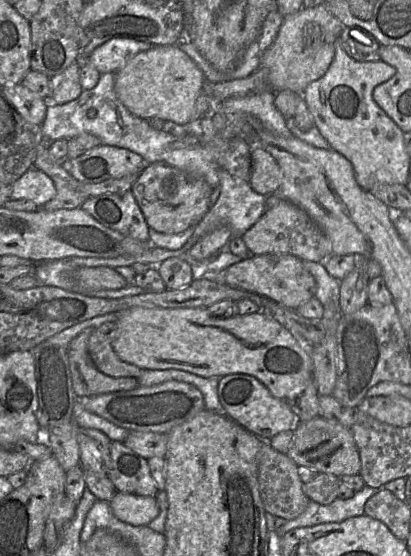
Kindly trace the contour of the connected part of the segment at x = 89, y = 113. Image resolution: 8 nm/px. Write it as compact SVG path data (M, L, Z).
M101 73L97 84L91 89L83 89L78 98L65 104L48 105L42 123L44 137L53 142L82 133L97 136L103 145L116 146L136 152L147 164L165 162L186 174L206 181L212 188L220 185L220 165L217 161L217 147L210 140L200 140L194 135L172 135L156 130L147 119L132 114L118 99L115 89L115 73Z

